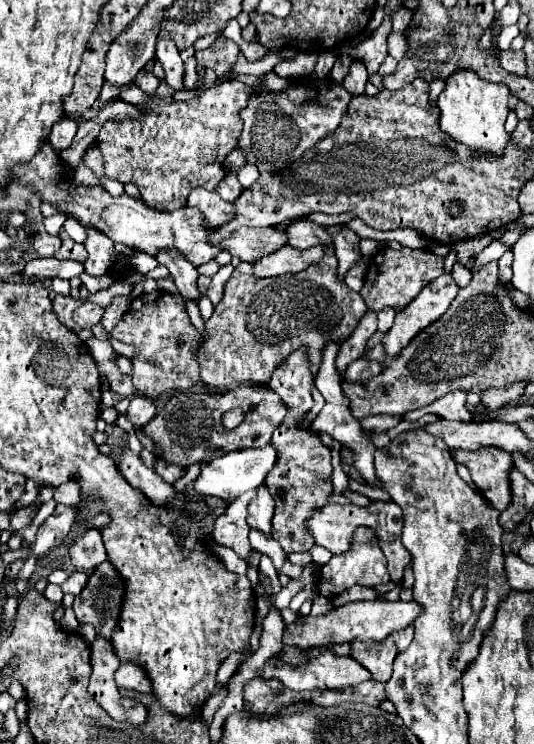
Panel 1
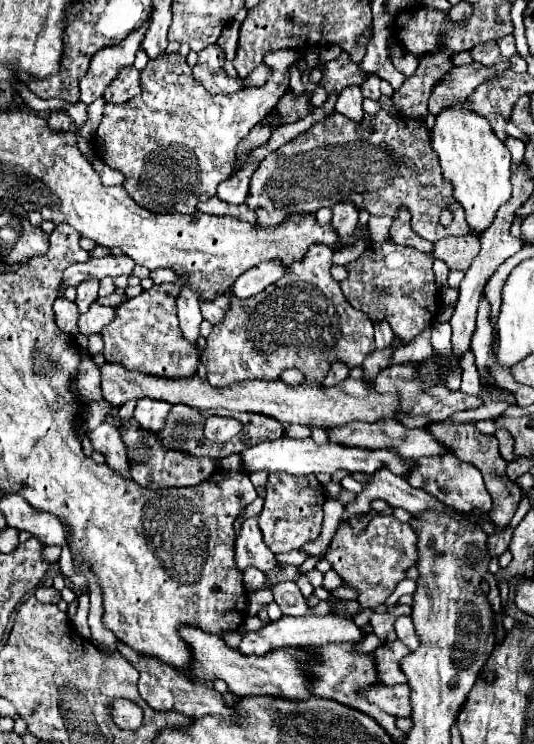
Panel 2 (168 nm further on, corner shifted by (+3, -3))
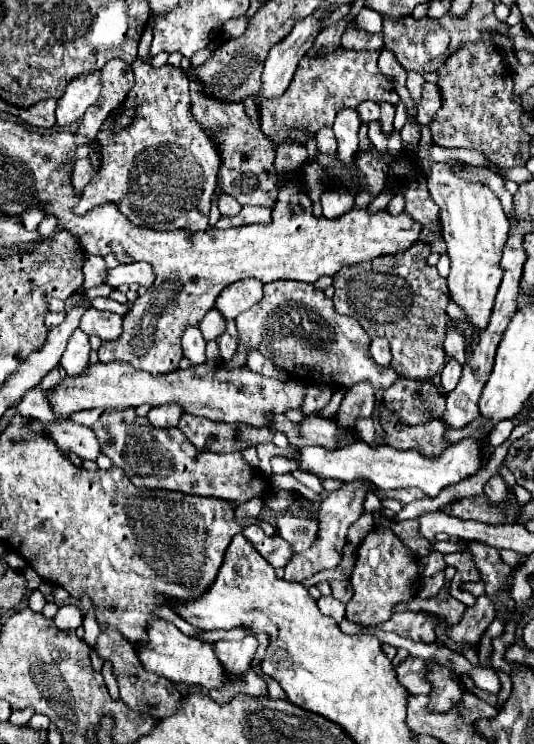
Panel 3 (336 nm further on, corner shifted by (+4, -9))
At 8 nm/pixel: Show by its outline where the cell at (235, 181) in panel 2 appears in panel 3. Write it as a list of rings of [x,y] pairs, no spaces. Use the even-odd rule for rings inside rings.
[[[220,194],[220,196],[218,196],[218,210],[220,210],[222,216],[232,218],[232,216],[236,216],[236,214],[240,212],[240,208],[242,208],[242,206],[240,206],[234,198],[228,198],[226,194]]]

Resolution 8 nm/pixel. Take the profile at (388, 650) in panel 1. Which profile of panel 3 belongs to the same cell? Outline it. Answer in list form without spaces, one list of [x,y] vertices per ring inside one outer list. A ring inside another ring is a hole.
[[[408,658],[404,664],[400,664],[396,668],[396,674],[400,678],[400,682],[404,682],[404,686],[408,688],[410,694],[430,694],[432,688],[426,682],[426,664],[422,664],[418,658]]]

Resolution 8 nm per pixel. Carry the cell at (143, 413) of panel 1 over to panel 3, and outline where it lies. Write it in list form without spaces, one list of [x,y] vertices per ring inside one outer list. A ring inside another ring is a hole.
[[[164,404],[164,406],[152,408],[148,412],[148,420],[156,428],[170,428],[170,426],[178,426],[178,420],[182,414],[184,410],[178,404]]]

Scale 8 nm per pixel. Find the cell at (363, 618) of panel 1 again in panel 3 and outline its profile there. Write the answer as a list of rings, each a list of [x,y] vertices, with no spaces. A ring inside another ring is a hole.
[[[246,636],[242,640],[218,640],[214,642],[216,658],[224,666],[228,674],[244,674],[254,658],[254,652],[258,648],[258,640],[252,636]]]

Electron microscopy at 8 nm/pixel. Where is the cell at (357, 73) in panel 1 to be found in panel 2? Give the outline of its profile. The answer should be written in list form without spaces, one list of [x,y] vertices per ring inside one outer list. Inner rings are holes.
[[[349,86],[345,88],[339,98],[337,98],[337,104],[335,104],[335,110],[345,114],[345,116],[351,116],[351,120],[355,122],[361,122],[363,120],[363,92],[359,86]]]

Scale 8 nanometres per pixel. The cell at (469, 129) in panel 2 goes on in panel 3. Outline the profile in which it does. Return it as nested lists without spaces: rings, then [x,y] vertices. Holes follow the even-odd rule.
[[[448,160],[444,164],[432,166],[426,176],[428,192],[432,200],[440,206],[440,222],[442,222],[442,238],[448,246],[450,256],[450,274],[448,274],[448,290],[450,298],[462,308],[468,322],[484,332],[490,322],[490,314],[494,308],[494,298],[502,280],[502,246],[508,238],[508,216],[502,210],[500,200],[488,186],[468,184],[458,178],[452,168],[464,166],[462,160]]]

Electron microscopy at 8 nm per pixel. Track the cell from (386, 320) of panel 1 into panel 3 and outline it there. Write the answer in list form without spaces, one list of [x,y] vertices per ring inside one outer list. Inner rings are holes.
[[[374,338],[372,340],[370,354],[376,360],[376,364],[380,364],[380,366],[390,366],[390,362],[392,362],[392,354],[390,354],[388,342],[384,338]]]

